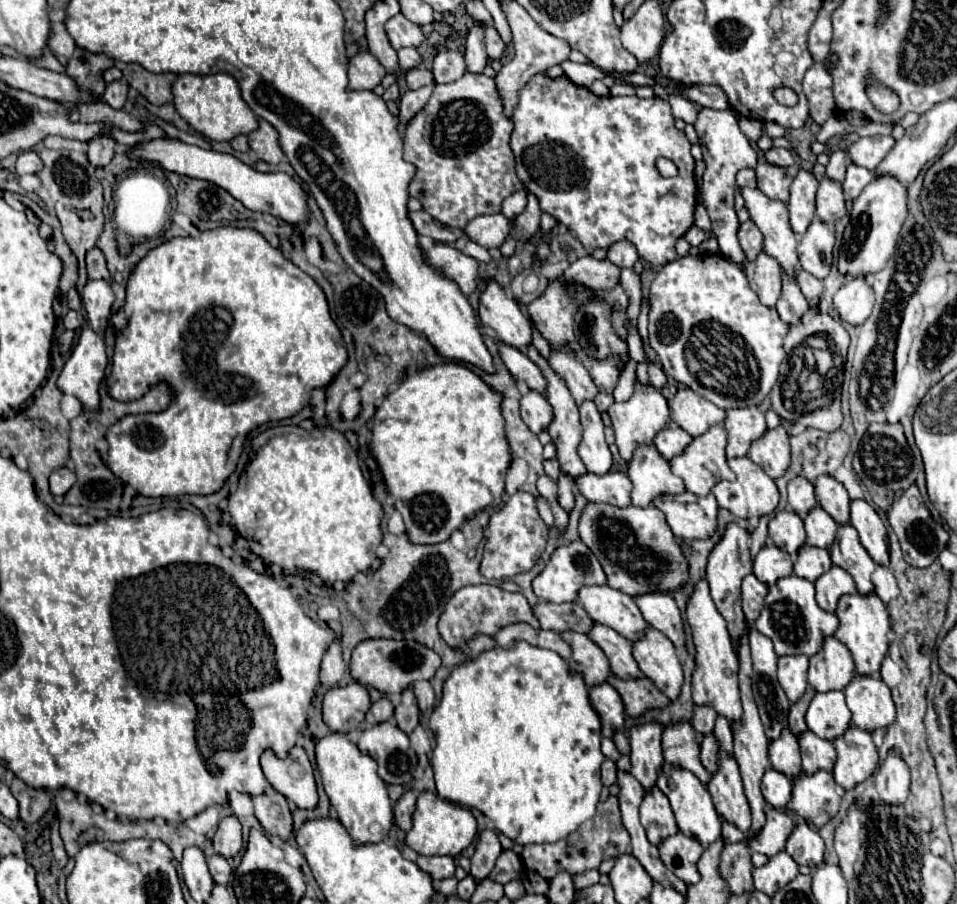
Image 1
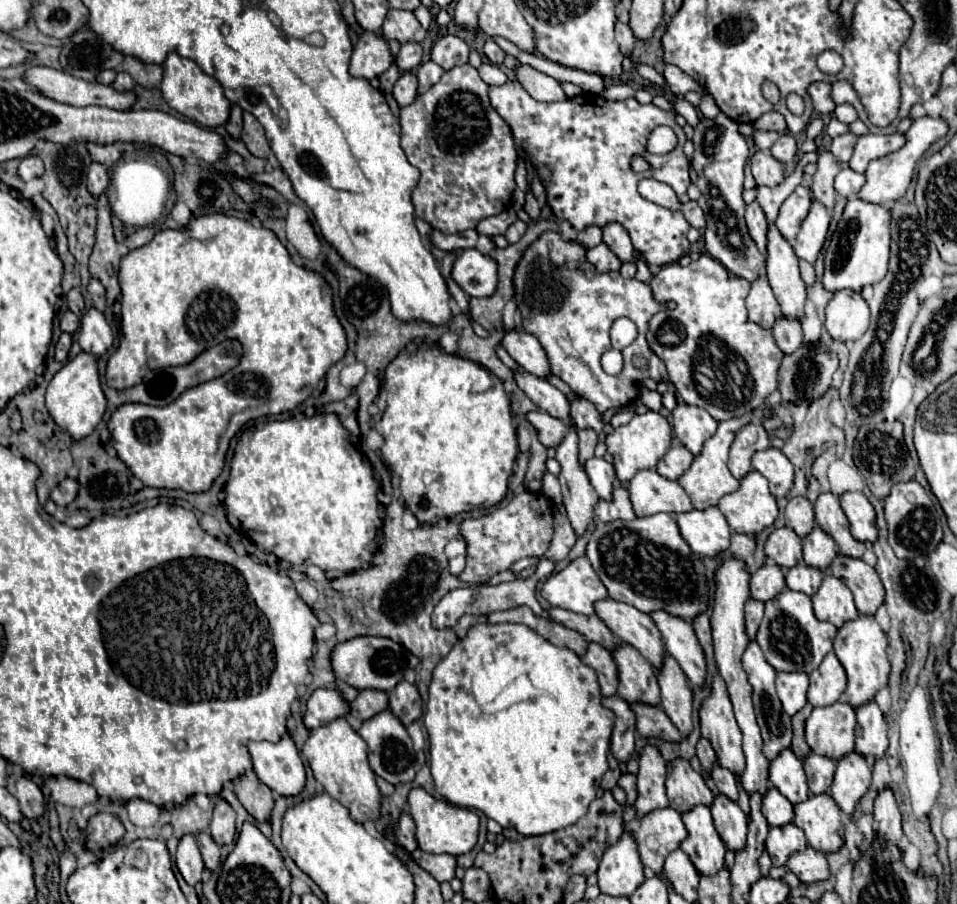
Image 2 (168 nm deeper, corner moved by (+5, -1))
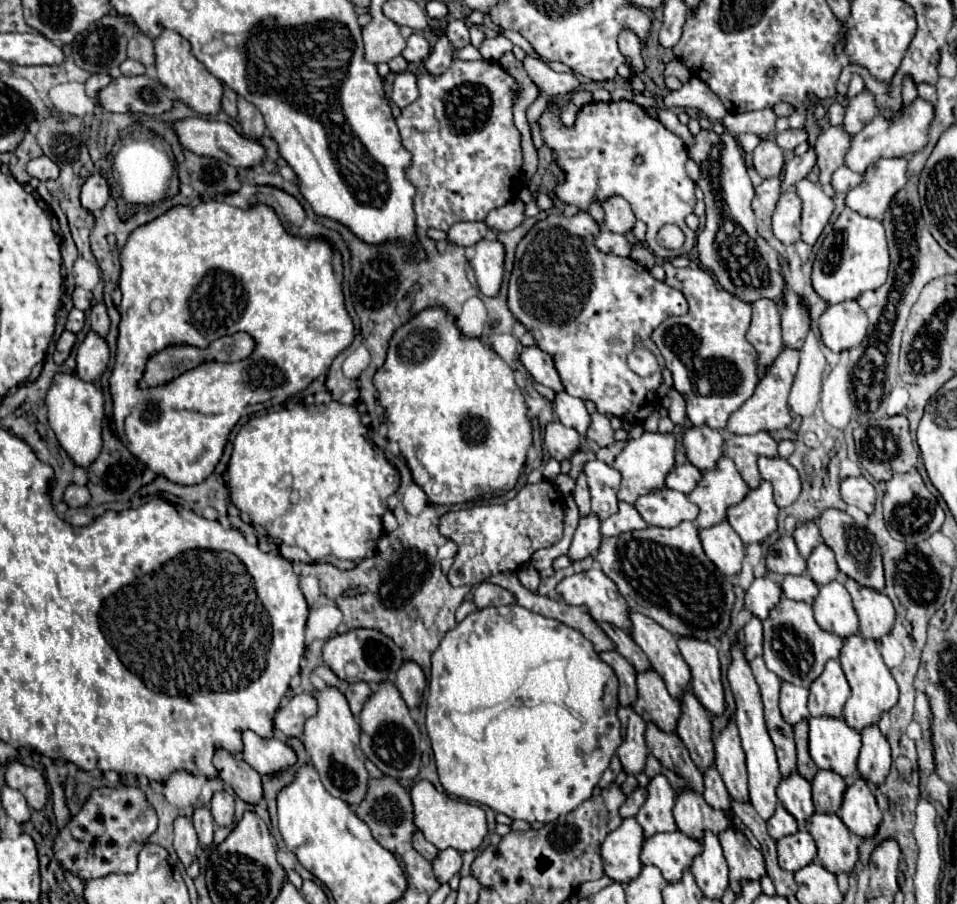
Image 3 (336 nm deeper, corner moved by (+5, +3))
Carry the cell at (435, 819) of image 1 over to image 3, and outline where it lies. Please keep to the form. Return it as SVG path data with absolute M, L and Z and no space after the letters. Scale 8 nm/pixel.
M426 779L414 783L414 787L410 789L410 795L412 795L412 803L414 803L414 823L416 823L416 827L438 849L452 847L460 853L472 851L472 849L480 847L484 837L488 835L486 813L478 805L452 799L446 793L436 791L436 787Z

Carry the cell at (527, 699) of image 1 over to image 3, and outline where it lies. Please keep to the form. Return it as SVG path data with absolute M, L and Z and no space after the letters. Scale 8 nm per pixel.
M520 605L486 607L486 609L480 609L480 613L470 613L462 623L458 623L454 629L450 629L444 635L438 649L432 653L432 677L430 677L430 695L428 695L428 711L426 711L426 729L428 729L440 783L450 795L488 805L494 811L504 813L512 819L524 819L528 823L554 821L556 817L570 813L580 803L584 803L592 795L592 789L598 785L602 773L608 769L610 759L620 745L620 721L616 717L618 705L620 703L618 703L616 673L608 663L600 659L600 655L594 651L594 645L580 631L556 619L532 613Z

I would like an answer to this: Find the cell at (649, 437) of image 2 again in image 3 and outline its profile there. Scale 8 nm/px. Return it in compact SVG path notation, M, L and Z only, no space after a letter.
M644 433L640 439L626 441L626 447L614 459L614 467L622 475L622 485L620 485L618 499L634 505L638 497L660 491L664 487L666 475L674 469L674 463L676 463L674 461L674 445L676 445L676 441L674 441L674 437L670 433L668 435Z

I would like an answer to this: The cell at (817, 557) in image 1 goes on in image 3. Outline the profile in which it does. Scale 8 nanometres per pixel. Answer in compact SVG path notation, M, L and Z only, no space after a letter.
M806 575L784 577L782 593L784 593L784 597L788 597L792 601L804 601L804 603L812 605L816 595L818 595L818 585Z

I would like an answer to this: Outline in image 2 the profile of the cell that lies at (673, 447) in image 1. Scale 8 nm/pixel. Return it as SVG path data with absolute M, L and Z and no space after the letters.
M682 443L672 445L672 447L668 449L668 453L658 461L656 471L658 471L660 475L664 475L664 477L676 481L676 479L680 477L680 473L684 473L684 469L688 469L688 465L692 463L692 457L694 457L694 455L692 455Z

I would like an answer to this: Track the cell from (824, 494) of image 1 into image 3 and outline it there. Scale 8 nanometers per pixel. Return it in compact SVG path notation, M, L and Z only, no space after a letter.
M826 509L820 519L816 521L820 533L822 533L822 539L824 543L834 551L836 555L836 563L838 563L838 569L854 579L858 585L862 587L868 587L868 589L874 589L874 591L882 591L884 589L884 569L882 569L882 553L880 553L880 547L878 543L874 541L874 535L866 529L866 527L860 527L856 525L856 521L844 513L844 511L838 511L838 509Z

